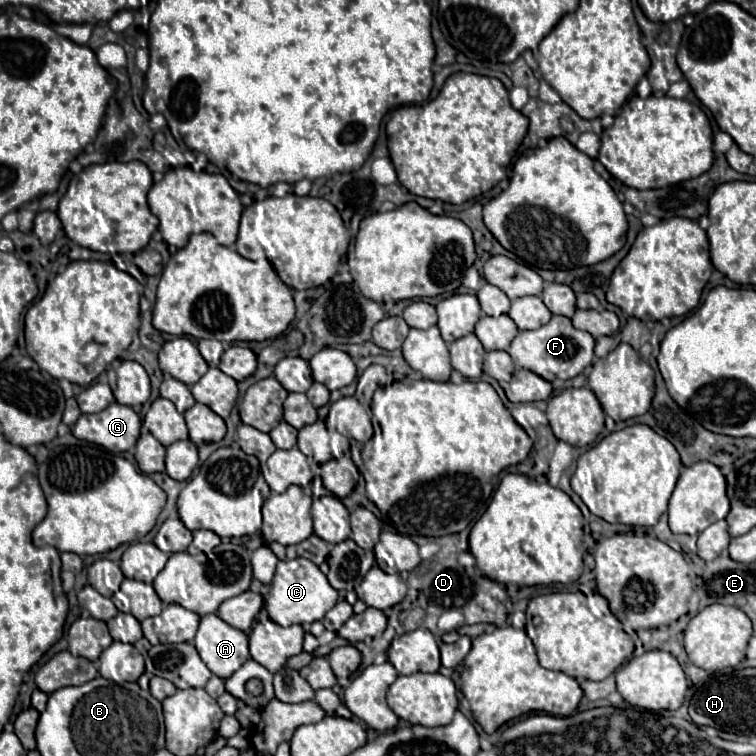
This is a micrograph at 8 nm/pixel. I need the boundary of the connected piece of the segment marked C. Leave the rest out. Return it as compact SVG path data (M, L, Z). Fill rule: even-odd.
M284 559L278 561L272 585L270 585L270 595L266 599L266 613L272 621L276 621L282 627L294 625L294 623L314 623L320 621L328 609L332 609L338 601L336 589L328 583L326 575L308 559Z

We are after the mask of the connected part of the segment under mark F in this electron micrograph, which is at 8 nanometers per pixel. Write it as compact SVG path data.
M554 315L550 319L550 323L546 323L544 327L540 327L536 331L520 331L516 335L516 339L512 341L508 353L518 367L524 367L524 369L540 375L546 381L554 381L554 379L566 381L566 379L580 375L592 363L594 337L588 335L586 331L574 329L572 321L568 317Z

